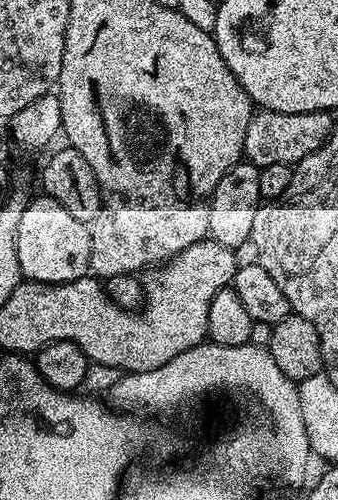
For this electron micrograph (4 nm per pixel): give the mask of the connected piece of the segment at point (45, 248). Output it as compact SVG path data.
M38 195L35 201L27 200L26 210L20 215L20 227L16 227L16 259L27 281L49 285L78 281L90 273L90 226L75 219L56 199Z

